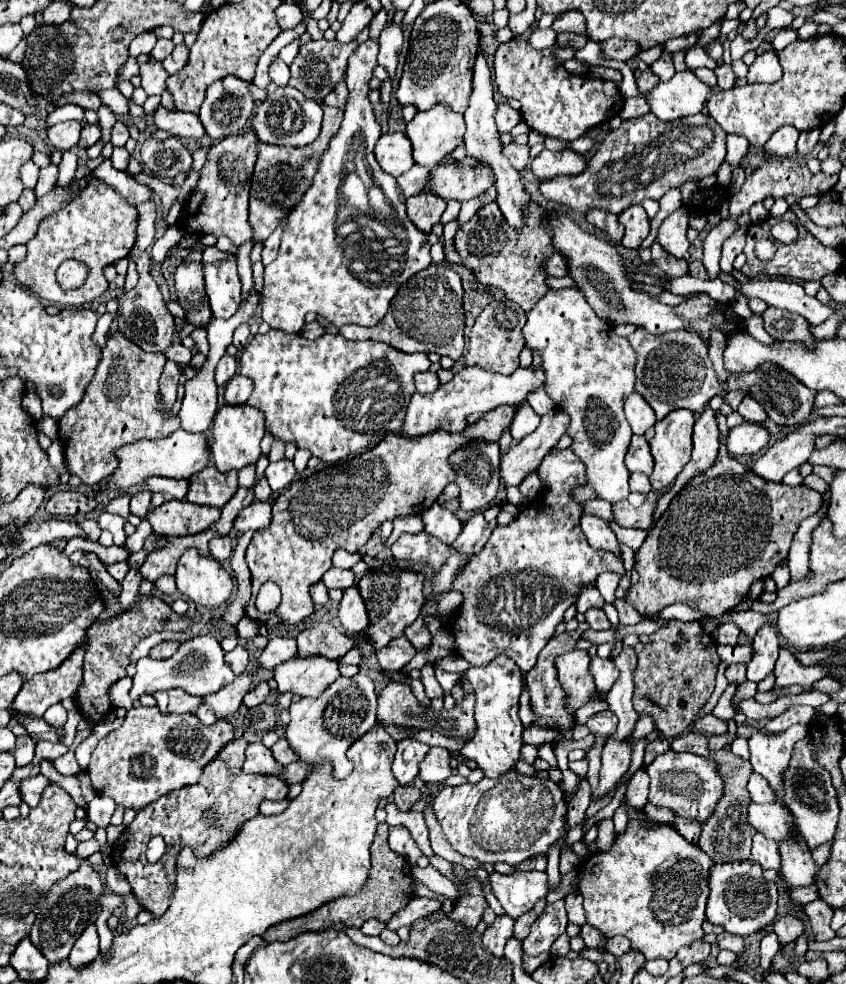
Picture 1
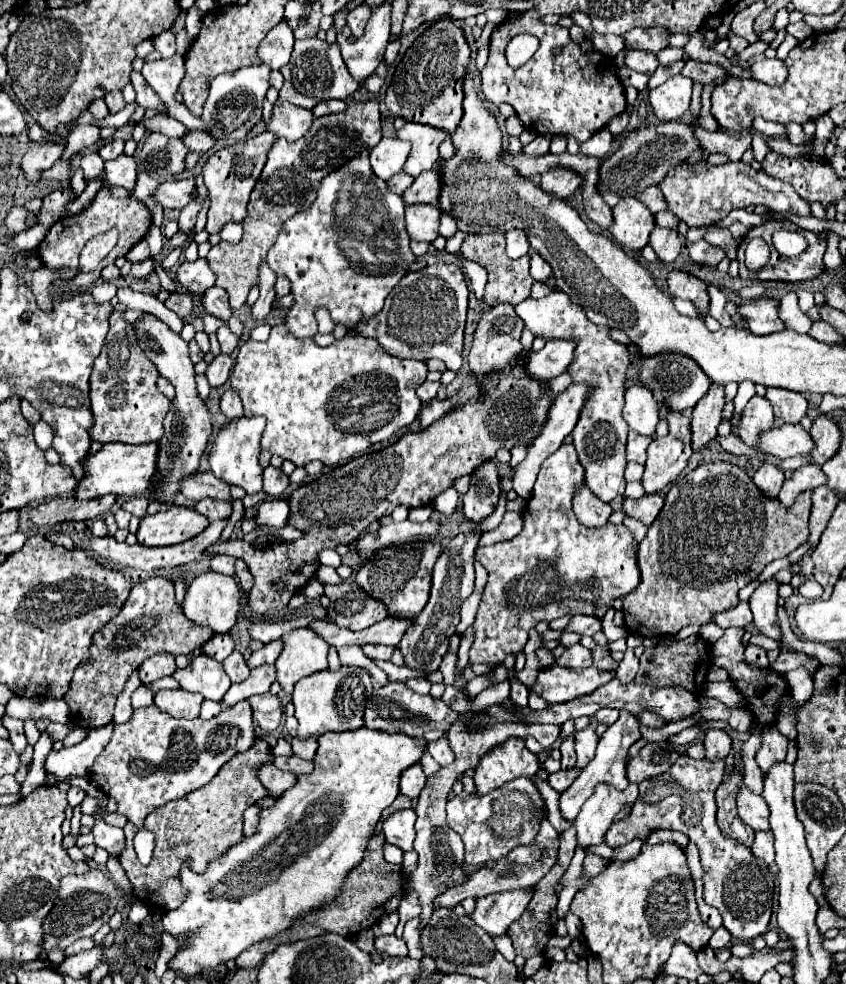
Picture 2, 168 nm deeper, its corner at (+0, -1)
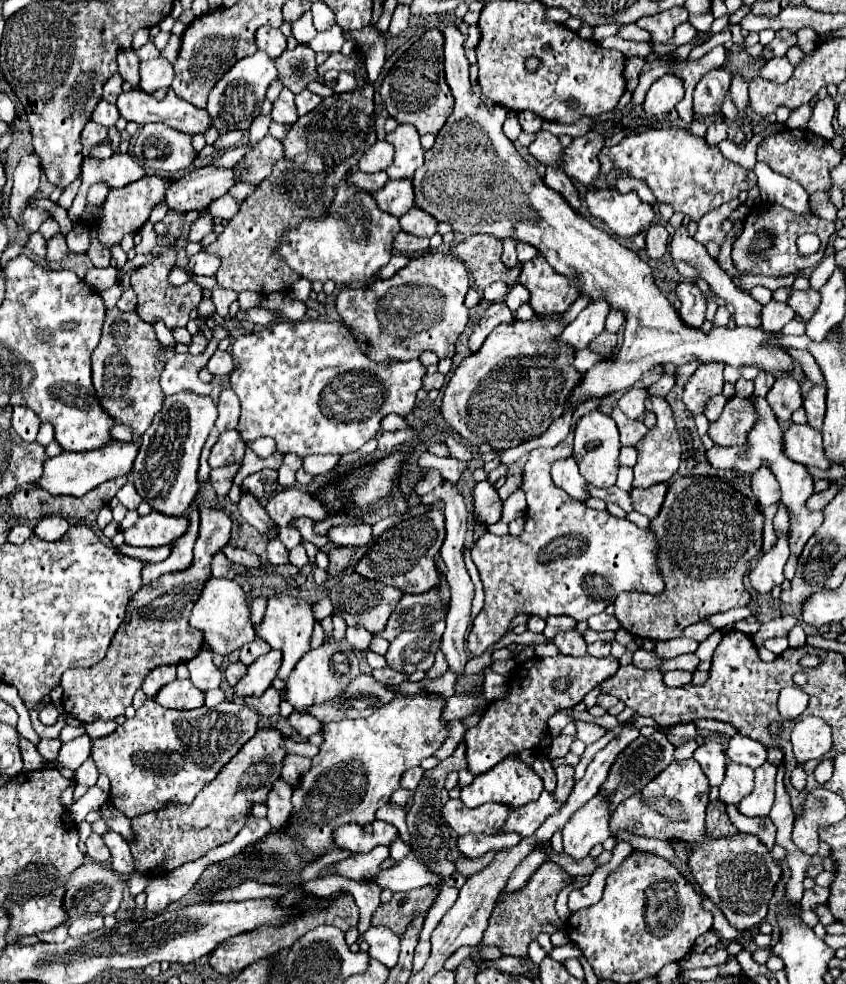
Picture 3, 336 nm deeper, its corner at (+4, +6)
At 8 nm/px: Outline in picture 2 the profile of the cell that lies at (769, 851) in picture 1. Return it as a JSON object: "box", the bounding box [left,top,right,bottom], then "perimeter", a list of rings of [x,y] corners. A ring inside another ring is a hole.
{"box":[750,831,774,865],"perimeter":[[[758,831],[754,845],[750,849],[758,859],[764,859],[768,865],[774,863],[774,835],[772,835],[772,831],[768,831],[768,833]]]}

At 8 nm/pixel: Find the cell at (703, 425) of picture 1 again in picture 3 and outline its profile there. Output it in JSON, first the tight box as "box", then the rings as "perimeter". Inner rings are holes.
{"box":[682,364,724,414],"perimeter":[[[700,364],[684,386],[682,400],[692,414],[700,414],[708,398],[722,392],[724,364]]]}

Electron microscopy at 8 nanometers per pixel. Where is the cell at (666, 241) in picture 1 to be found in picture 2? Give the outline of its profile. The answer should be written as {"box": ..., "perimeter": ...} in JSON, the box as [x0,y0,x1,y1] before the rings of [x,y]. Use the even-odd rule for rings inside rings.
{"box":[650,227,682,263],"perimeter":[[[654,227],[650,233],[650,247],[656,251],[658,259],[664,263],[672,263],[682,249],[682,239],[676,229],[662,229]]]}

